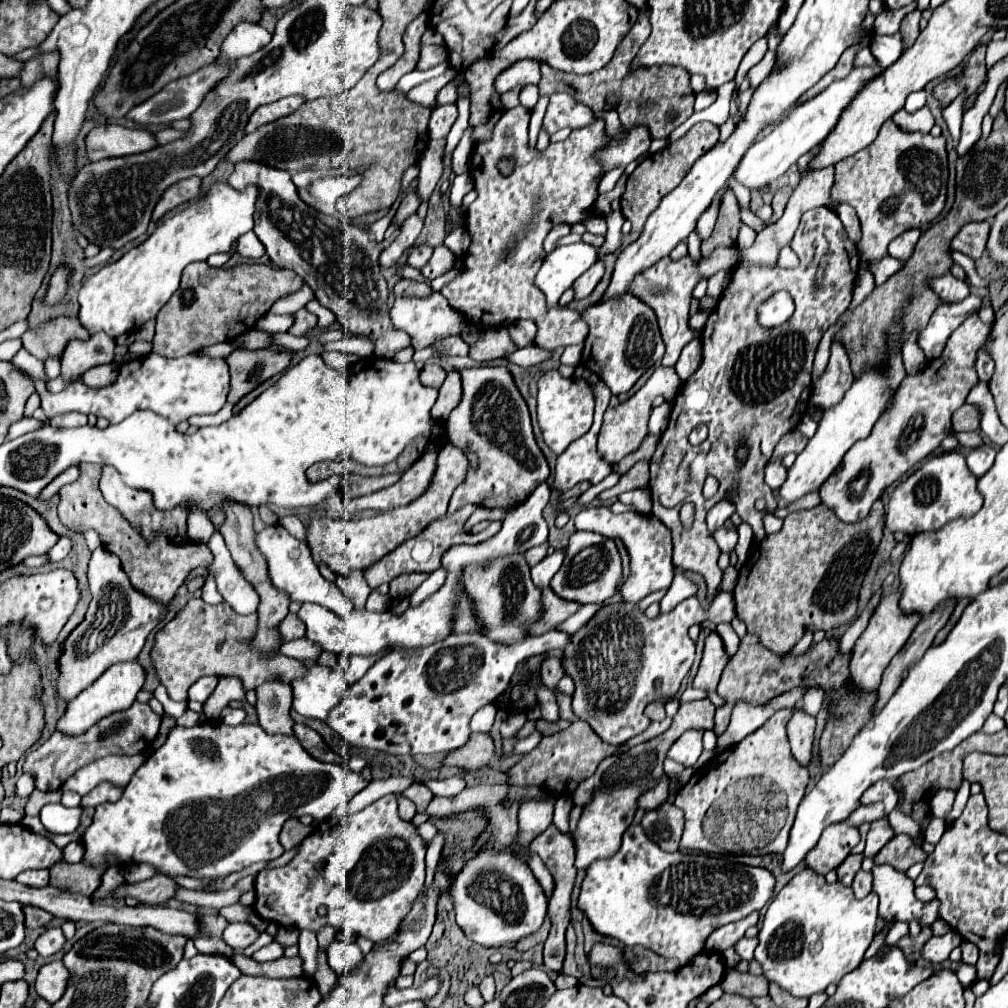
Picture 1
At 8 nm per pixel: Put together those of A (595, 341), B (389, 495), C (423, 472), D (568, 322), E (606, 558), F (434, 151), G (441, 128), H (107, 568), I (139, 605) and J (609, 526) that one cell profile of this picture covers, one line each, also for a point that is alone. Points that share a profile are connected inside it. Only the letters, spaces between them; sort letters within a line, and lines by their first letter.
A
B C
D
E
F
G
H I
J

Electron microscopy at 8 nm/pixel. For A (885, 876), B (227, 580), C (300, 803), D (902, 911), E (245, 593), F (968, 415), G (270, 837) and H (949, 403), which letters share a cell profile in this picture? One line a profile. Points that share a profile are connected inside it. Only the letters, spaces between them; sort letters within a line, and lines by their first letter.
A D
B E
C G
F
H

